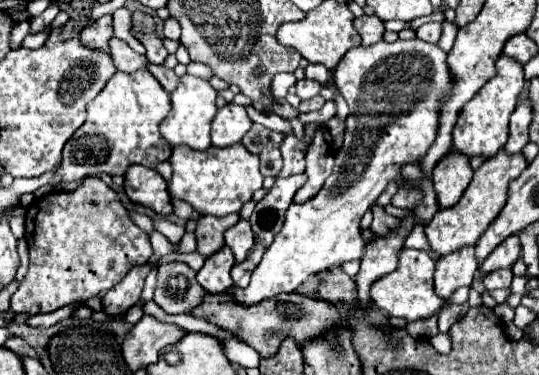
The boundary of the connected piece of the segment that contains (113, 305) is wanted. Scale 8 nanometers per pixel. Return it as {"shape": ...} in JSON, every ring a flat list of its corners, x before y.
{"shape":[[145,264,143,268,131,268,131,272,127,272,127,276,101,298,103,312,107,312,109,316,119,316,127,312,127,308,137,304,143,292,145,278,155,266,157,264]]}

